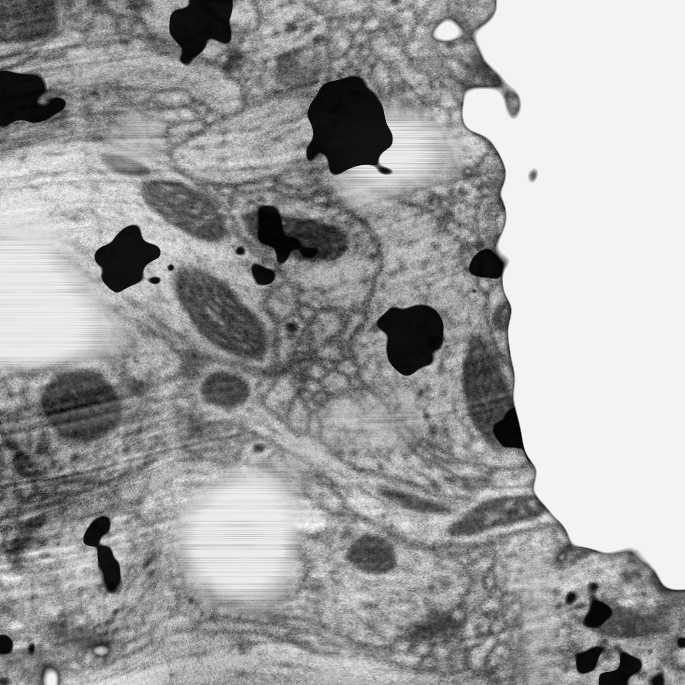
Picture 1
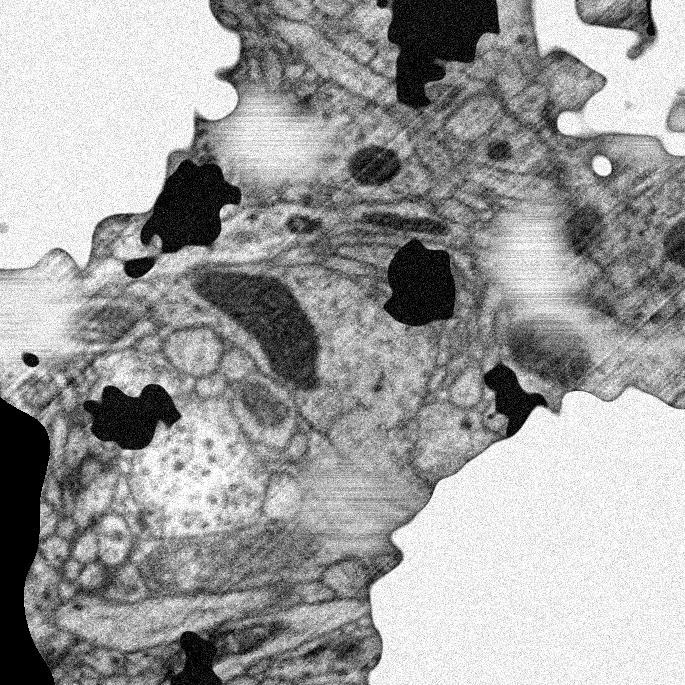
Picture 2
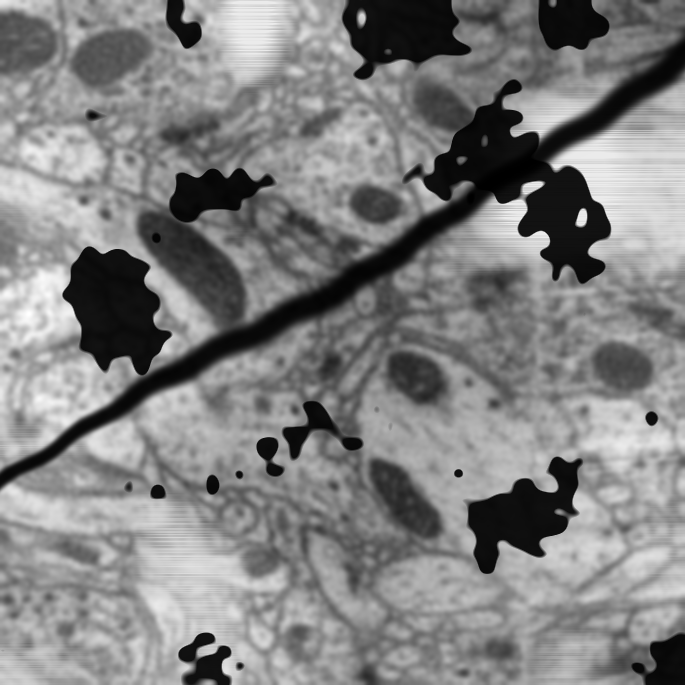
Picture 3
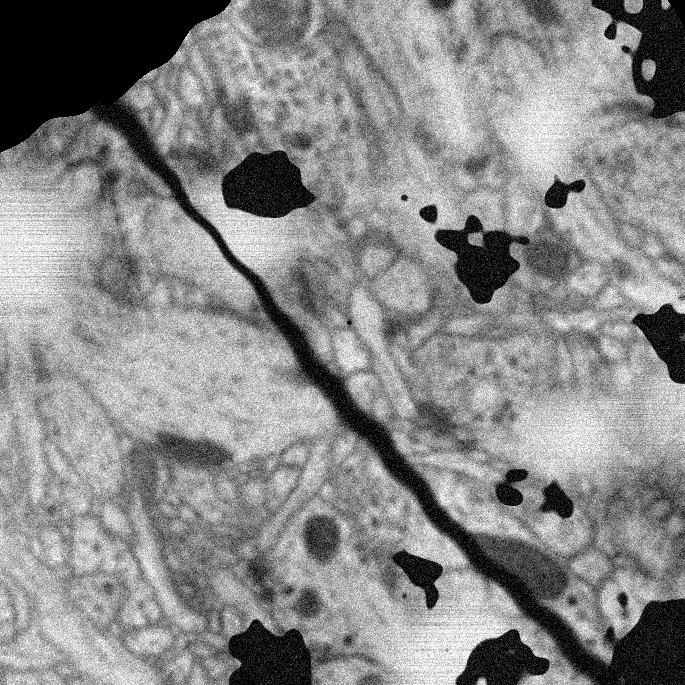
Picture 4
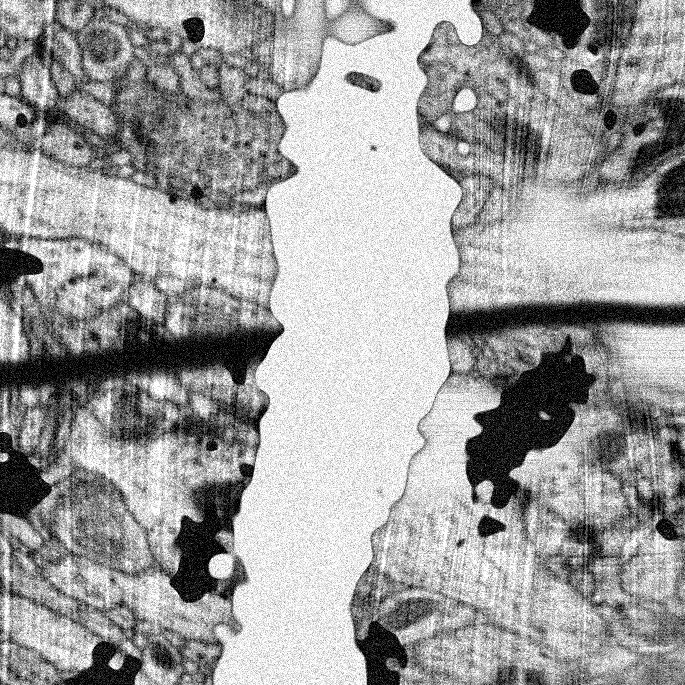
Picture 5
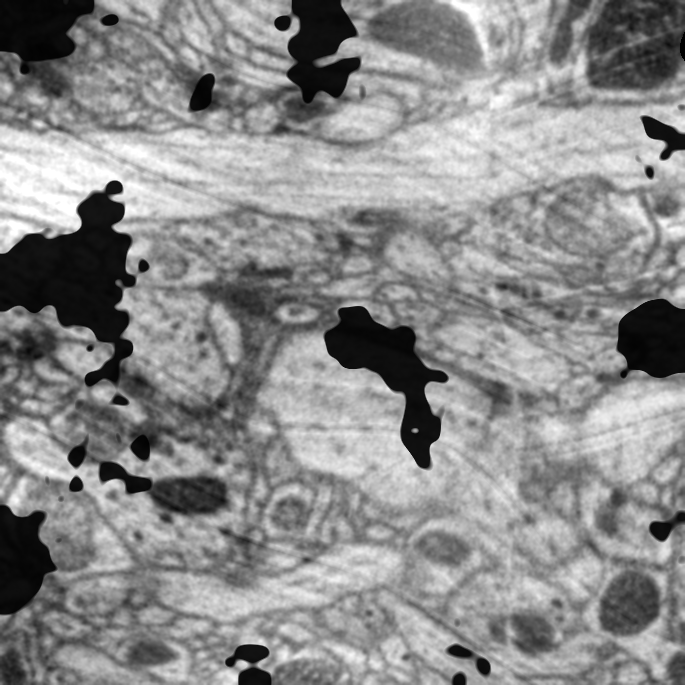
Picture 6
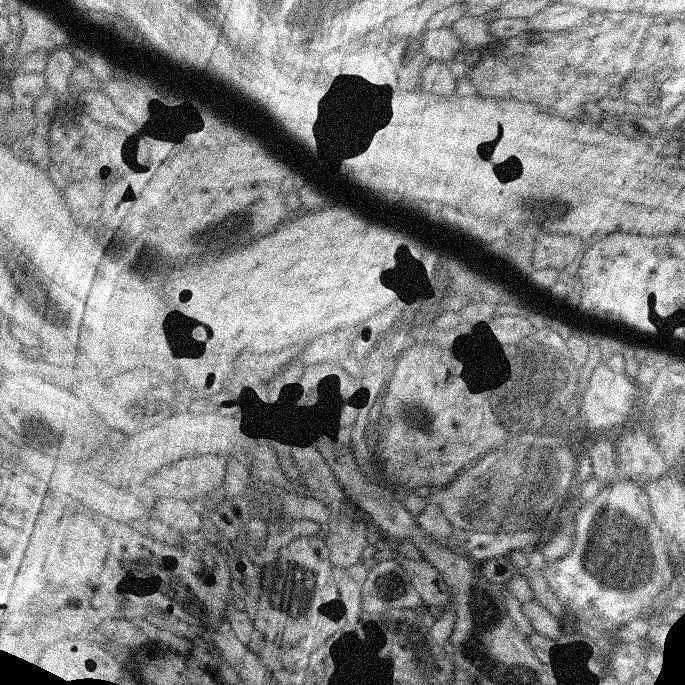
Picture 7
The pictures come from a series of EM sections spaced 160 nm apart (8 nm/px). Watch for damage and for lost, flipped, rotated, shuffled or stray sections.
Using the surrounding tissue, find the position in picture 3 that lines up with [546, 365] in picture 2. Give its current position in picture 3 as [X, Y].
[421, 411]

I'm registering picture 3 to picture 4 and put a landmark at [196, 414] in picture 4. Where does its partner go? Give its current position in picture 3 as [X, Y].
[425, 471]

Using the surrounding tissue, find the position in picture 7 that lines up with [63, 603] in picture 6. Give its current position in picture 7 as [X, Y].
[461, 556]

